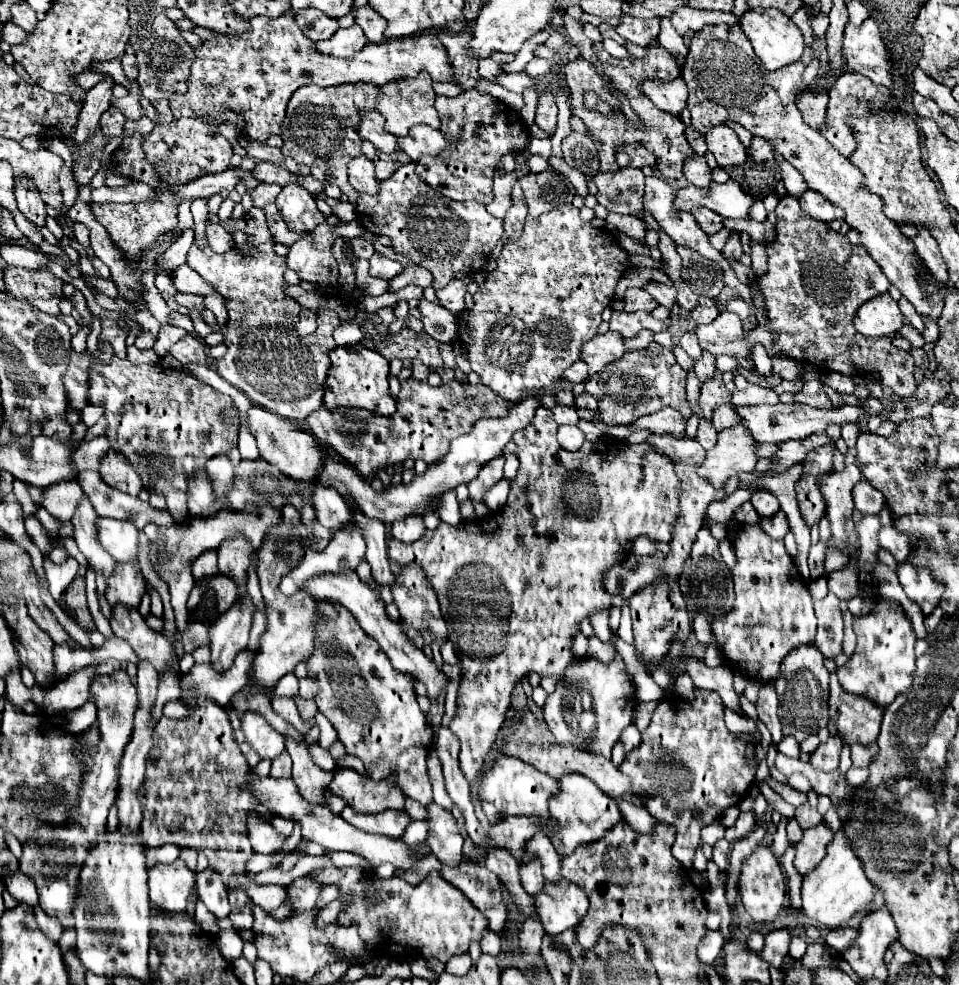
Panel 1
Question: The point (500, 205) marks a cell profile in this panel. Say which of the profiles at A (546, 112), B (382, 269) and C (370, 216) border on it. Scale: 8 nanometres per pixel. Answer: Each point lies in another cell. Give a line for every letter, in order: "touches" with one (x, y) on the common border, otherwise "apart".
A: apart
B: apart
C: touches (492, 214)

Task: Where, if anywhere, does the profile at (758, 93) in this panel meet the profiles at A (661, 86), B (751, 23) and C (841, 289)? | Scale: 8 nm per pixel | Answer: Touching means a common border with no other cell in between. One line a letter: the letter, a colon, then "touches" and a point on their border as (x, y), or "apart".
A: touches (686, 87)
B: touches (759, 57)
C: touches (876, 263)

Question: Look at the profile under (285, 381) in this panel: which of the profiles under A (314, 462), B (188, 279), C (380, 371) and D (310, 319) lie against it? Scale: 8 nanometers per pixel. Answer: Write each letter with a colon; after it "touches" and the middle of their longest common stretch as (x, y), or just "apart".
A: touches (277, 415)
B: touches (199, 275)
C: touches (326, 374)
D: touches (296, 321)

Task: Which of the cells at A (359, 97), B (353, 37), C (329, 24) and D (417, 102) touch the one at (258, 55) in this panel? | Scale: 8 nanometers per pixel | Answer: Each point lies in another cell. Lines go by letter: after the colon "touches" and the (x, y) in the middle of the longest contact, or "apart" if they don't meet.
A: touches (321, 86)
B: touches (334, 56)
C: touches (301, 29)
D: touches (409, 77)

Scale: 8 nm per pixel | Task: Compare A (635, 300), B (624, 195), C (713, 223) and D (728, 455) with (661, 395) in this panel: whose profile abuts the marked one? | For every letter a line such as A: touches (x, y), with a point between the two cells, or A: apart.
A: apart
B: apart
C: apart
D: apart

